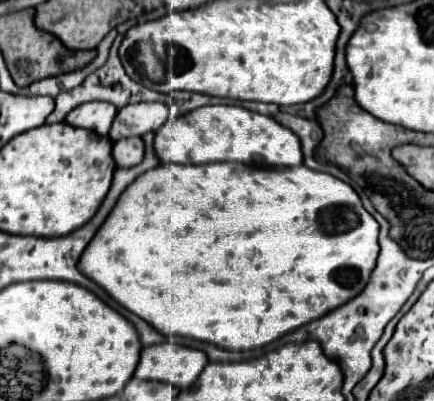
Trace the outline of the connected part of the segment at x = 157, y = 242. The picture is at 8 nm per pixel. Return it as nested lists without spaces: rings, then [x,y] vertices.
[[[215,162],[215,164],[201,164],[201,166],[179,166],[179,164],[161,164],[159,168],[153,168],[151,172],[145,172],[123,192],[119,198],[119,204],[115,204],[115,212],[107,218],[107,224],[99,228],[99,236],[91,240],[87,252],[83,252],[79,260],[79,270],[85,276],[91,276],[115,302],[119,302],[129,312],[143,318],[147,324],[151,324],[157,332],[169,334],[169,336],[187,336],[201,342],[215,344],[223,350],[255,350],[263,348],[283,334],[289,334],[313,320],[323,318],[331,310],[347,304],[351,298],[355,298],[369,282],[371,272],[375,270],[377,256],[379,256],[379,224],[377,220],[363,208],[361,198],[357,192],[337,180],[331,174],[315,172],[307,166],[295,166],[295,168],[251,168],[247,164],[237,162]]]

